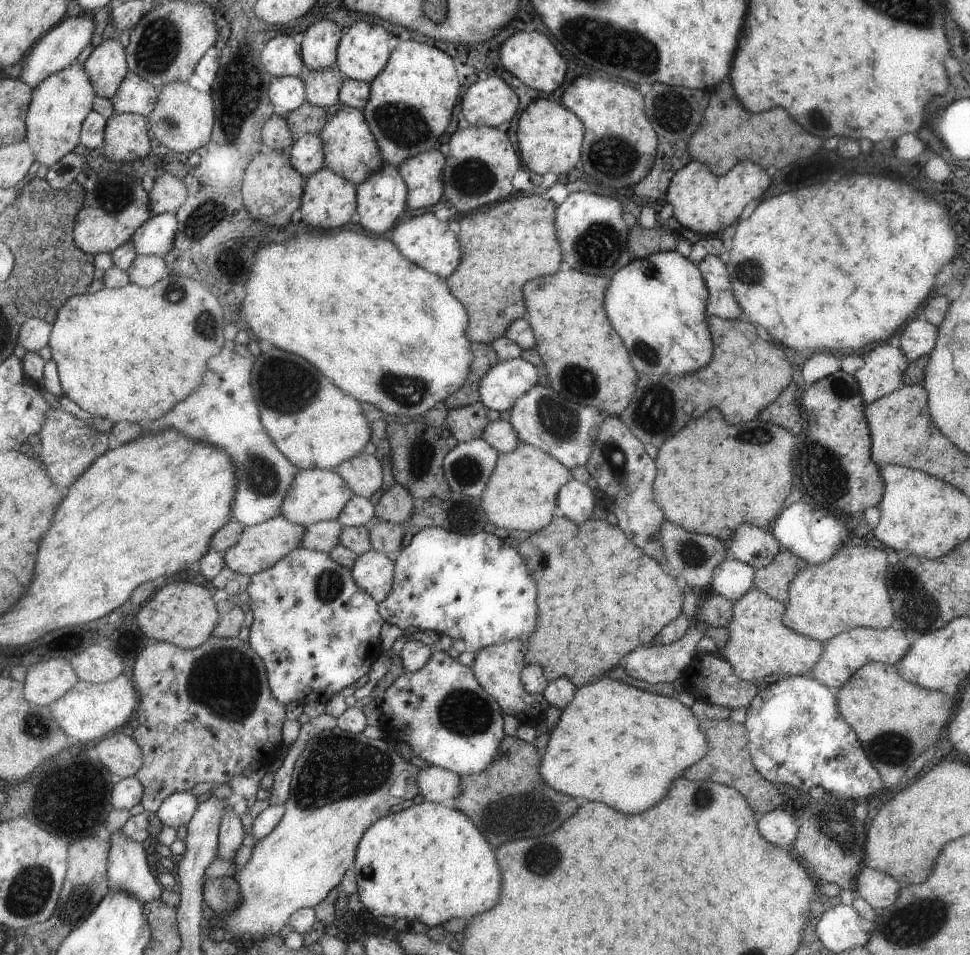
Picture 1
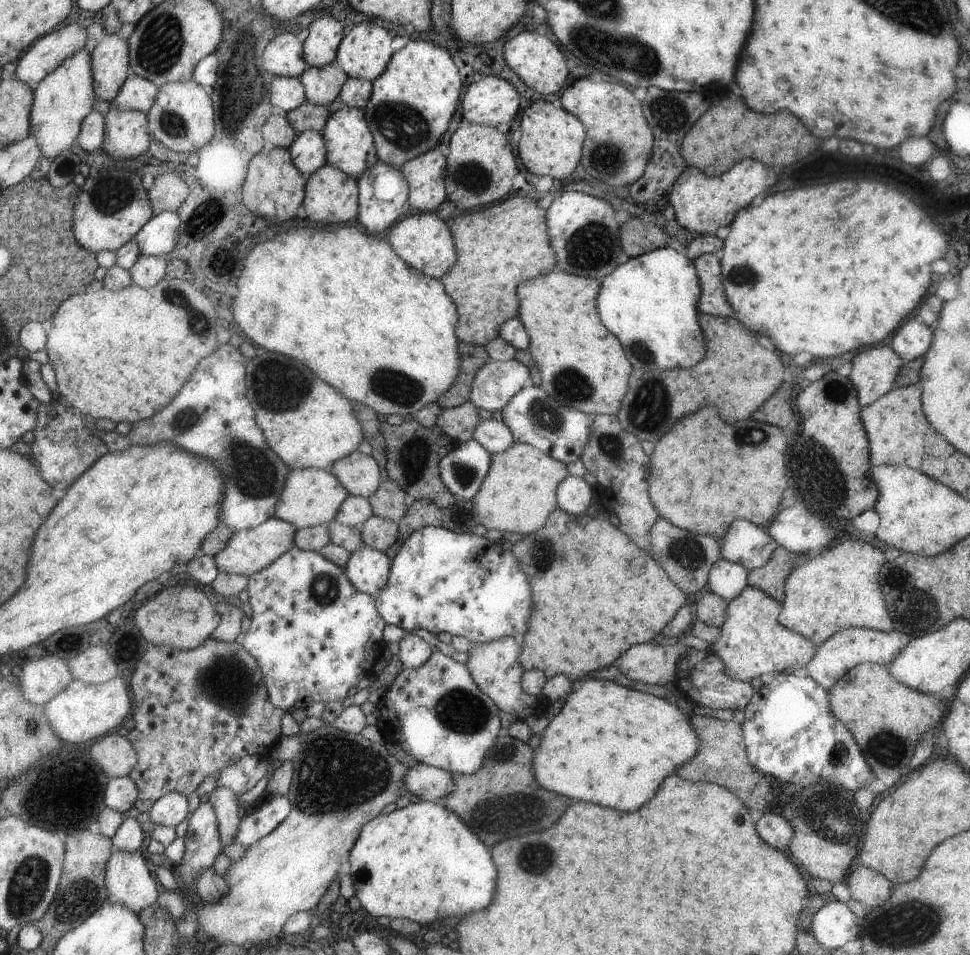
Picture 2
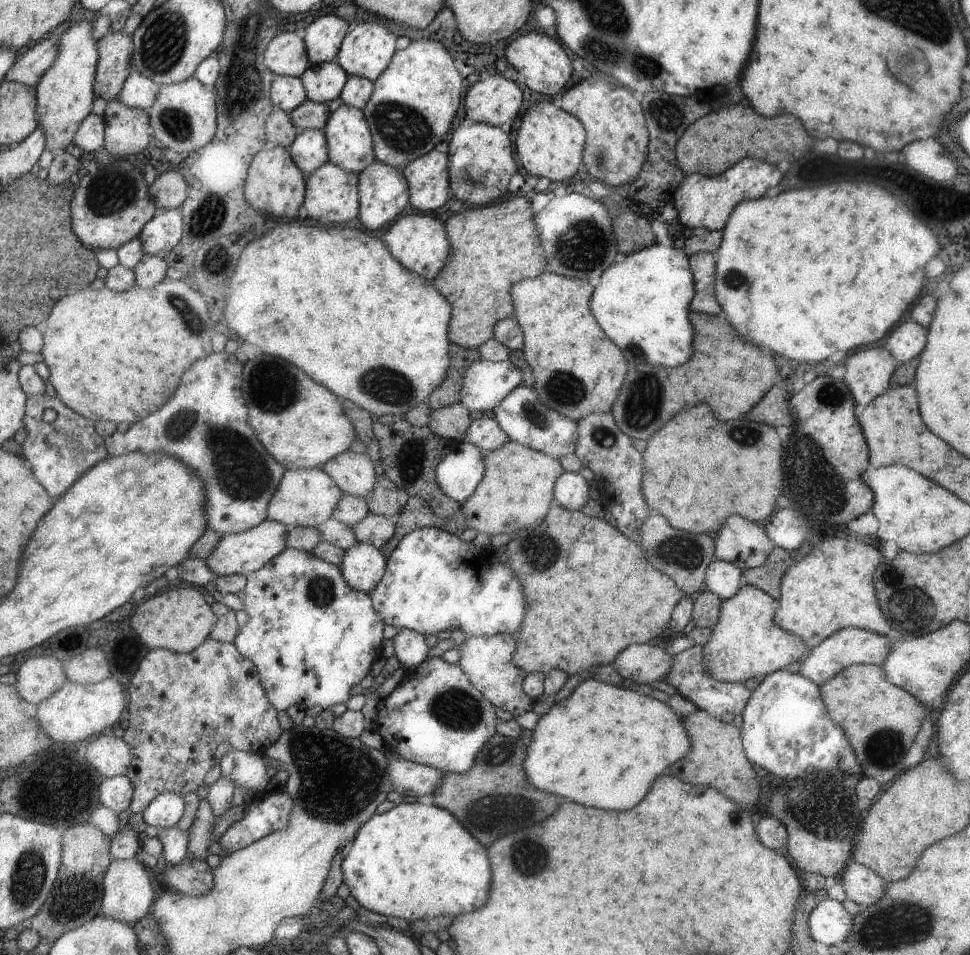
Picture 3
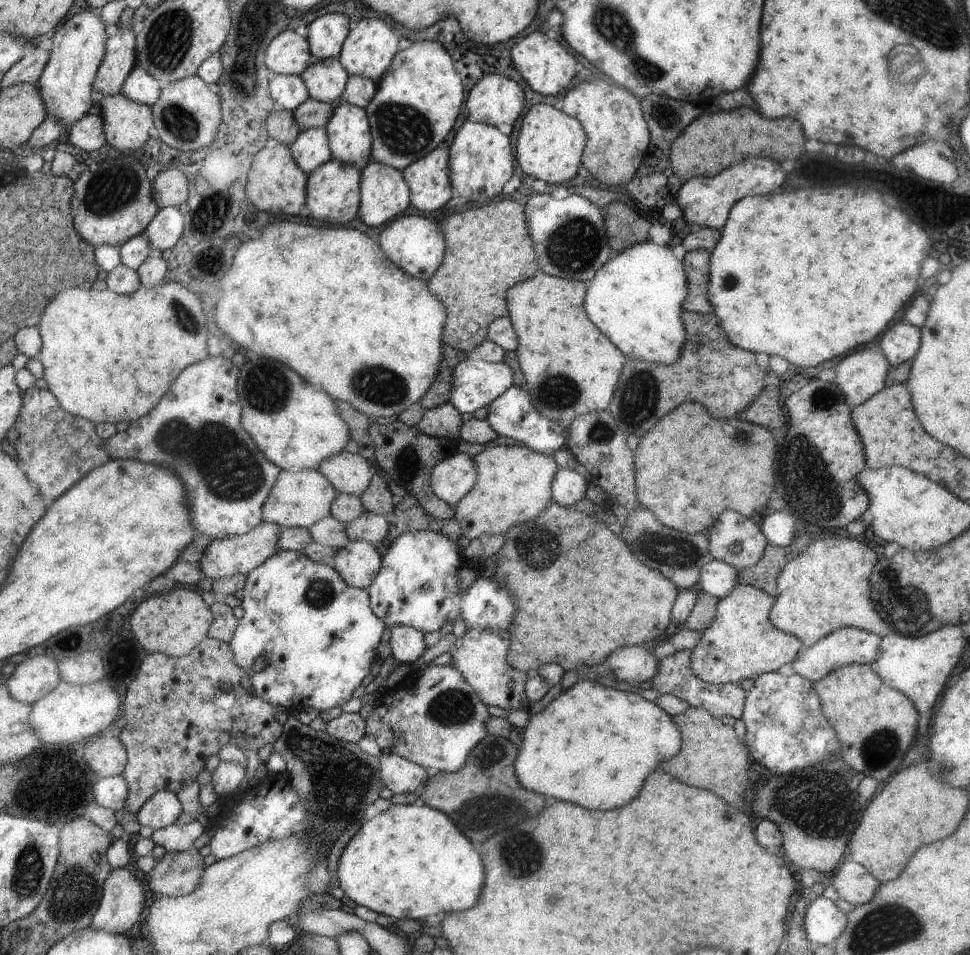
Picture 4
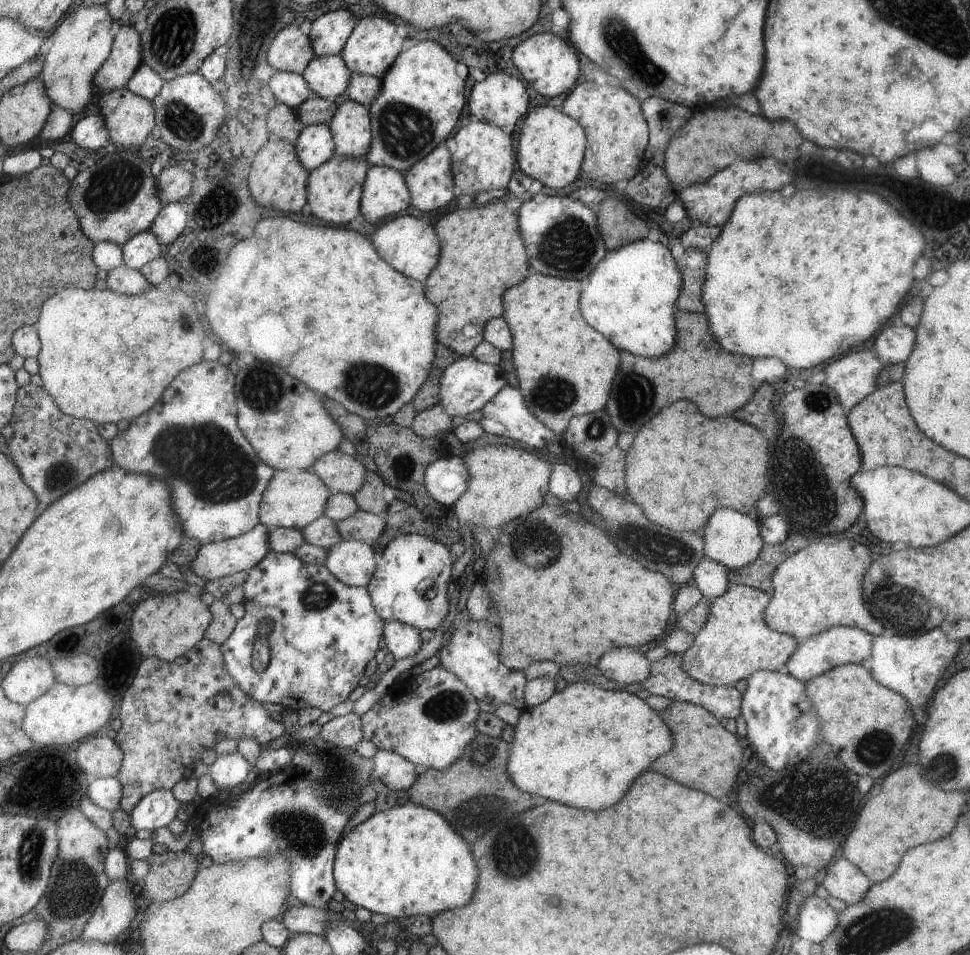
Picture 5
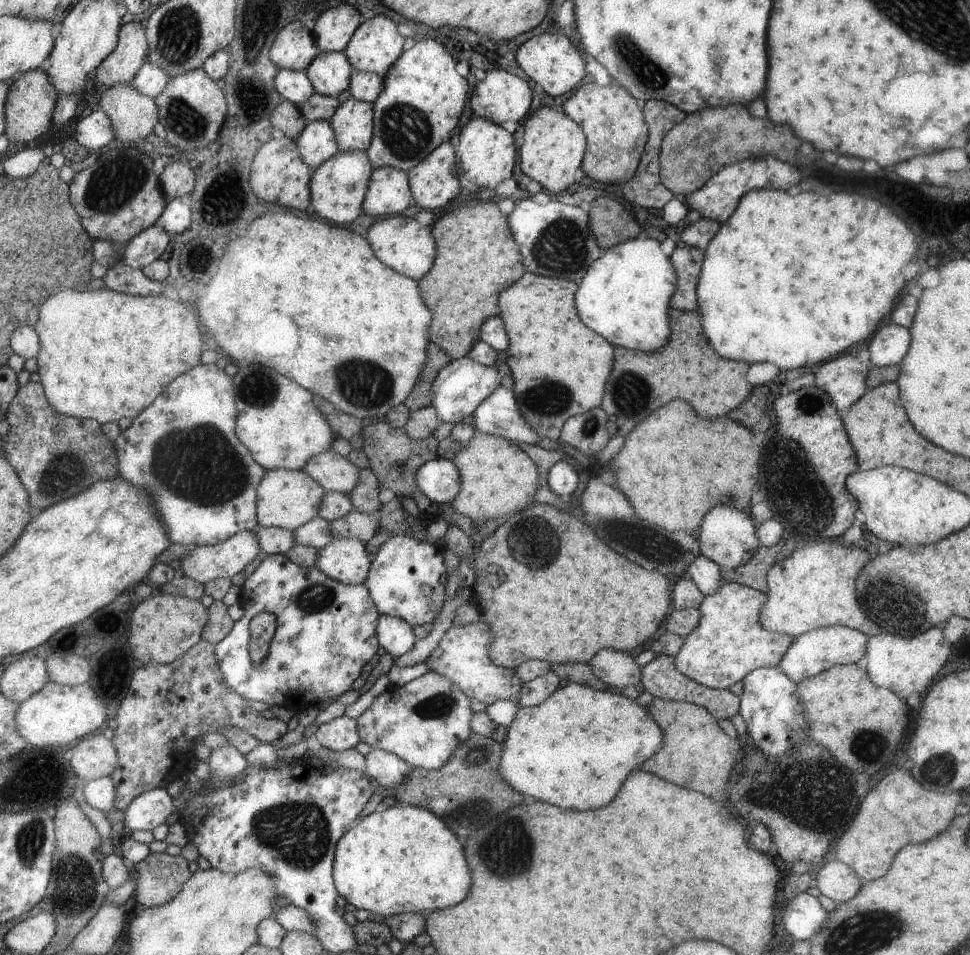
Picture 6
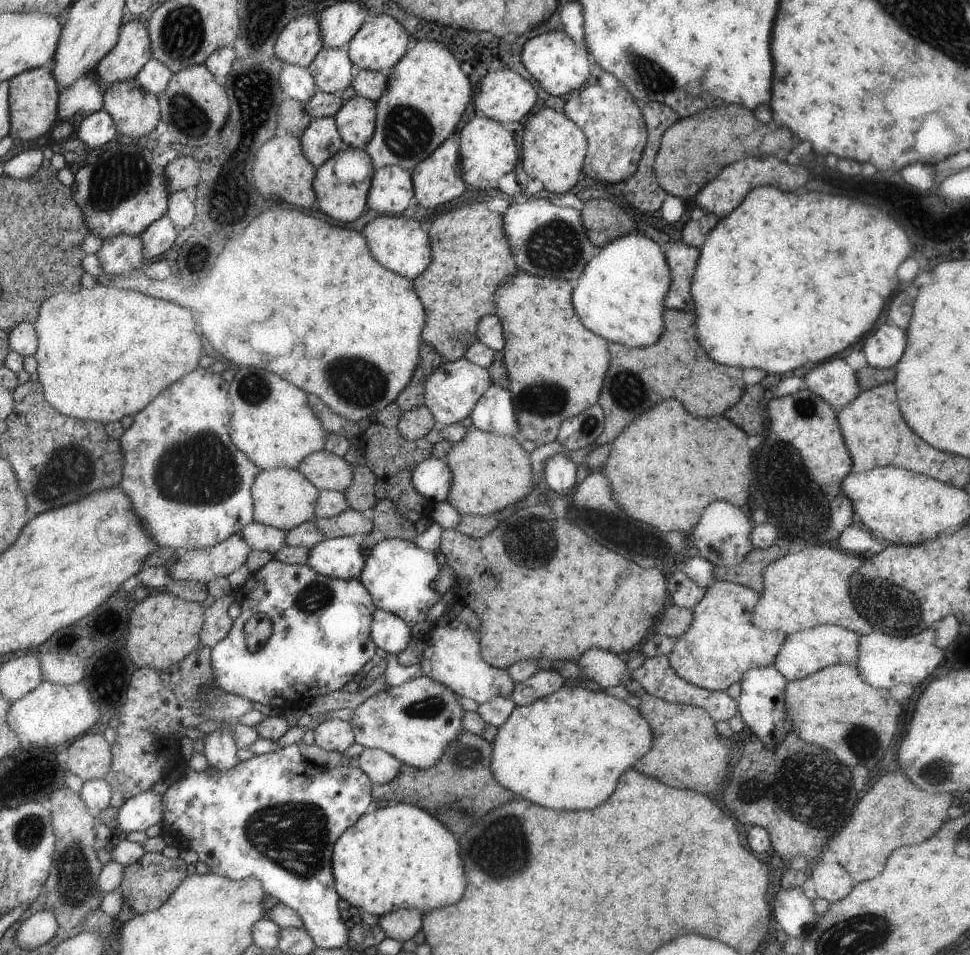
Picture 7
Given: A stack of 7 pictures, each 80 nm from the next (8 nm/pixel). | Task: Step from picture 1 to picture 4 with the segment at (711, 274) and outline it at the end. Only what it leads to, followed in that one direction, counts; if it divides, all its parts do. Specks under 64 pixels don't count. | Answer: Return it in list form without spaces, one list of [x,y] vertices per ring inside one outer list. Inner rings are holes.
[[[699,249],[683,255],[684,270],[688,278],[688,294],[683,302],[683,311],[709,314],[714,308],[708,302],[710,252]]]

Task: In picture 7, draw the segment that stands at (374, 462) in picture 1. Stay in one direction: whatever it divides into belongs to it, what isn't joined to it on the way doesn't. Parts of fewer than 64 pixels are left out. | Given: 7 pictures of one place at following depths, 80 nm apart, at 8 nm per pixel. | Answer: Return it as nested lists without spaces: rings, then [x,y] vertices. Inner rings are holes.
[[[325,450],[305,458],[299,466],[301,474],[319,490],[340,491],[350,489],[354,482],[354,466],[347,460]]]

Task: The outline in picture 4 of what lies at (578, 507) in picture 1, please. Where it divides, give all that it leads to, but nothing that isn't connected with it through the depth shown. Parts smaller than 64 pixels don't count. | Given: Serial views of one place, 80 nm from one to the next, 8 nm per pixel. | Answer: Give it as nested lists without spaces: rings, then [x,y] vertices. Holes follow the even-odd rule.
[[[559,467],[551,485],[551,496],[555,499],[555,503],[571,507],[571,504],[583,498],[585,490],[587,490],[585,482],[577,472],[573,472],[573,469]]]

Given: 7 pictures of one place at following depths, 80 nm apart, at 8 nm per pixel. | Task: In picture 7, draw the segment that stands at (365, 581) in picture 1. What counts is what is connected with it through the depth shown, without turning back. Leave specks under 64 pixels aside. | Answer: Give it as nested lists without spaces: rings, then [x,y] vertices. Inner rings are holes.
[[[340,537],[326,539],[310,549],[308,566],[318,574],[351,580],[361,579],[366,570],[366,556],[363,555],[360,538]]]

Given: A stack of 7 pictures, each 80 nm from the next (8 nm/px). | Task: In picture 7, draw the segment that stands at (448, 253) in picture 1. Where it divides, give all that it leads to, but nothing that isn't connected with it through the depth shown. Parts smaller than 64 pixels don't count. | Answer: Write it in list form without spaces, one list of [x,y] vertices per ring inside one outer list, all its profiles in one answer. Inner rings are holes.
[[[378,215],[366,224],[362,233],[374,257],[395,274],[413,280],[430,264],[433,256],[430,240],[427,240],[427,234],[421,230],[417,219],[407,220],[406,217],[401,218],[401,216]]]

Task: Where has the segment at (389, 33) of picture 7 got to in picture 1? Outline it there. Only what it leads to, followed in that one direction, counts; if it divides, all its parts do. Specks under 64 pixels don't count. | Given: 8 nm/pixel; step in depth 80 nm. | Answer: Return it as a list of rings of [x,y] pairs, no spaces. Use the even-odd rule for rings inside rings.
[[[356,22],[343,35],[336,66],[347,78],[373,82],[390,61],[390,38],[382,25]]]

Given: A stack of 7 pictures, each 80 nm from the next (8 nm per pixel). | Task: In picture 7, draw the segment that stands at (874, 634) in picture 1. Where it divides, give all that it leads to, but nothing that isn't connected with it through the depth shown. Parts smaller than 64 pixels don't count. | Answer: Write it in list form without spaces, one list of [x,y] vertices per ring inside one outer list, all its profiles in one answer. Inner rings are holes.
[[[818,625],[785,636],[782,649],[774,659],[774,668],[787,680],[802,680],[830,665],[855,664],[861,635],[834,625]]]

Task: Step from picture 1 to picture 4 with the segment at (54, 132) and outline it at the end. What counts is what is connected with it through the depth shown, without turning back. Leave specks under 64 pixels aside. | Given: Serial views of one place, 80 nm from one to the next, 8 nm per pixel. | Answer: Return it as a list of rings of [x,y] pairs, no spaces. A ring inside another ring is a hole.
[[[91,7],[88,11],[77,13],[67,20],[57,32],[51,35],[53,40],[50,49],[51,58],[45,67],[39,86],[49,116],[57,117],[69,133],[72,126],[78,124],[97,99],[94,93],[94,82],[107,52],[107,39],[111,29],[98,15],[98,10]]]

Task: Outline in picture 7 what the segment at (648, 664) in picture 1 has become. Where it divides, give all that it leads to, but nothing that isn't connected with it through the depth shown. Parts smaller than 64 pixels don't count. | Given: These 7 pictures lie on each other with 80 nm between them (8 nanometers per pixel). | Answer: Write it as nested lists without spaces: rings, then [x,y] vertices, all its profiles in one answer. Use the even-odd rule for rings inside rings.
[[[587,650],[587,654],[577,662],[586,679],[595,681],[603,690],[628,684],[631,671],[625,664],[619,656],[603,650]]]

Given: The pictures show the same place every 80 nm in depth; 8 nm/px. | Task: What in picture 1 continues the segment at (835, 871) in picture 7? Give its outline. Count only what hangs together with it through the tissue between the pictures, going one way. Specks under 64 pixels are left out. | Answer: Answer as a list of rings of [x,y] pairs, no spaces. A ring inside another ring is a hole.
[[[864,866],[855,878],[854,888],[854,896],[859,896],[878,911],[893,904],[901,884],[891,878],[891,875]]]

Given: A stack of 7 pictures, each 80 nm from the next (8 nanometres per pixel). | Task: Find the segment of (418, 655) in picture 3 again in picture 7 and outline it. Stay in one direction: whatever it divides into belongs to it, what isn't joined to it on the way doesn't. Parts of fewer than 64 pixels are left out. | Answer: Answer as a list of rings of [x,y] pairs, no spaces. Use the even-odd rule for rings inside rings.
[[[379,609],[375,610],[374,618],[371,620],[371,634],[379,650],[389,654],[399,654],[407,643],[413,638],[410,634],[411,626],[395,614]]]

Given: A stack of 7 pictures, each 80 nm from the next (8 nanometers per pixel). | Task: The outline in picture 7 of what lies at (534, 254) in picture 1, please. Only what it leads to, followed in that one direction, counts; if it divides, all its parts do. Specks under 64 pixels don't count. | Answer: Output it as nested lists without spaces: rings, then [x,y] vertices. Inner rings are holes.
[[[486,198],[469,202],[428,221],[433,256],[427,270],[415,277],[413,286],[427,310],[422,342],[434,347],[443,360],[454,361],[464,356],[477,340],[479,320],[497,314],[494,294],[498,286],[519,272],[502,216],[489,211],[485,203]]]

